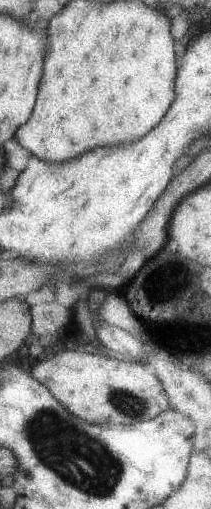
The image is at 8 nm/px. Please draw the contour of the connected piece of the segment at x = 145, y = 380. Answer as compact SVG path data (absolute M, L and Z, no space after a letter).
M66 349L51 359L40 357L29 374L43 382L67 412L89 424L127 425L134 421L148 421L169 408L160 380L141 359L126 360L107 353L80 353Z

